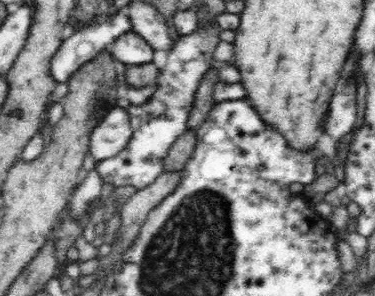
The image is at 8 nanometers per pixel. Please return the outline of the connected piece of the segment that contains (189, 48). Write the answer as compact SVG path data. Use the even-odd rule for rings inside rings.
M216 17L198 26L198 31L181 36L173 49L169 51L165 67L159 70L155 93L142 105L129 106L126 111L130 116L132 135L129 143L115 157L97 162L95 171L102 180L103 186L114 188L133 186L137 190L149 187L155 179L164 173L164 159L173 142L187 131L187 120L195 105L196 89L206 77L213 63L213 53L220 43L220 29Z

